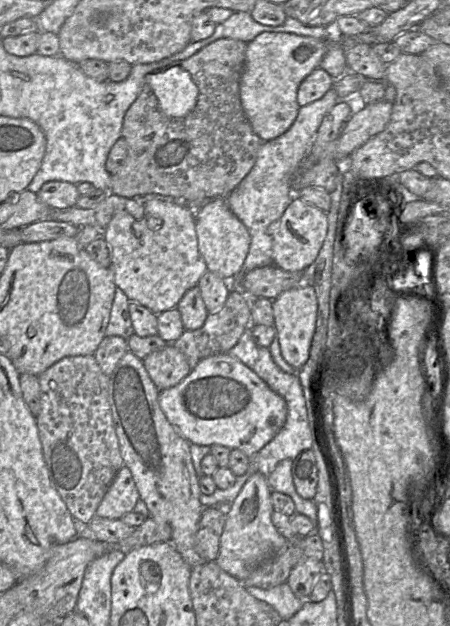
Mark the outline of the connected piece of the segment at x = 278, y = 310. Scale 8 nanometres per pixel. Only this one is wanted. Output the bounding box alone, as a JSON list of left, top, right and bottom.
[272,284,318,370]

